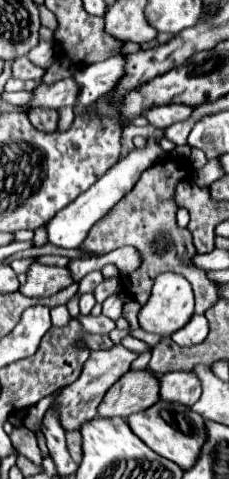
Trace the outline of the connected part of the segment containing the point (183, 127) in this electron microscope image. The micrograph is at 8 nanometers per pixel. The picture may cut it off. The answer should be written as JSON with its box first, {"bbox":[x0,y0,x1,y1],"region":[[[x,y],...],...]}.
{"bbox":[164,116,198,144],"region":[[[192,116],[192,118],[184,120],[184,122],[176,122],[174,126],[164,130],[164,136],[168,140],[172,140],[174,144],[186,144],[186,138],[188,138],[188,134],[190,134],[190,130],[192,130],[196,120],[198,120],[198,116]]]}

